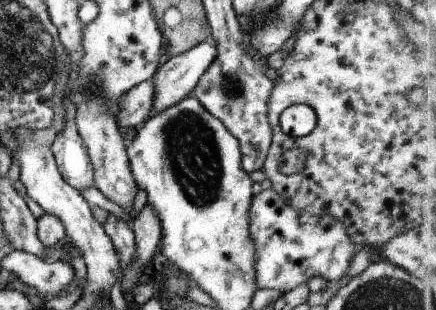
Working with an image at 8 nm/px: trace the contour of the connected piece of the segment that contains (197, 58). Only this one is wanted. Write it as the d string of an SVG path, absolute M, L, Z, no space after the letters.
M211 35L161 64L151 80L154 100L150 116L190 95L201 74L216 58L217 50L218 46Z

